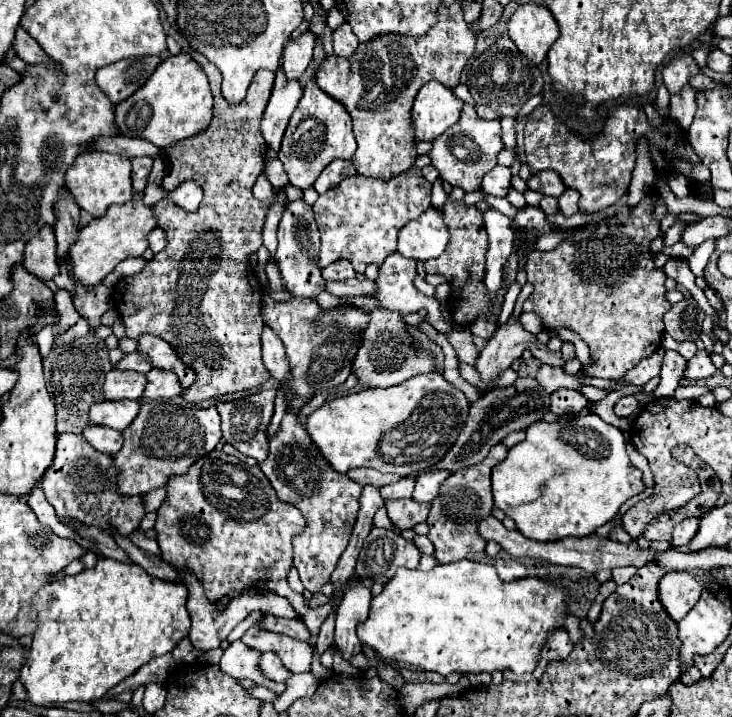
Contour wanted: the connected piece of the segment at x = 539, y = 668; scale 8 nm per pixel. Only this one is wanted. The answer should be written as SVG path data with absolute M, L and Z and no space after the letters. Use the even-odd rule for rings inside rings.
M554 629L552 633L550 633L550 639L544 643L544 649L540 651L540 661L538 661L538 665L536 665L536 669L534 669L534 673L532 673L532 677L540 677L540 673L544 673L544 669L546 669L546 663L550 661L550 659L564 659L564 657L568 657L568 653L572 651L572 641L570 641L570 637L568 637L568 631L566 629Z

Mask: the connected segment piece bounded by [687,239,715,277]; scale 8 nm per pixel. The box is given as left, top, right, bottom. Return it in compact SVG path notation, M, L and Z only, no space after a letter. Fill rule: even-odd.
M708 239L695 249L693 255L687 260L690 270L696 277L703 277L704 268L714 249L715 239Z

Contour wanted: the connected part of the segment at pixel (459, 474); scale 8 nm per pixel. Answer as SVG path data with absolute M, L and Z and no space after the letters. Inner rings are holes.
M502 443L494 445L490 449L490 455L480 461L478 465L472 465L468 469L460 469L456 473L452 473L448 477L448 481L444 481L444 485L440 485L440 493L438 497L430 503L430 513L428 513L428 539L434 545L434 559L438 563L454 563L454 561L462 561L468 555L474 555L478 551L486 549L486 541L480 537L480 533L476 533L476 523L480 523L484 517L492 515L492 507L494 507L494 499L492 499L492 489L490 489L490 469L504 461L508 453L508 447L504 447Z

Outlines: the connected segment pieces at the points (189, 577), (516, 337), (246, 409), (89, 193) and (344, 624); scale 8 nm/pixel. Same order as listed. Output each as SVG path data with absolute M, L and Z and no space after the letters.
M183 571L180 573L182 580L188 585L190 589L190 597L188 597L188 603L186 603L186 609L190 613L190 619L192 619L192 629L190 629L190 641L196 649L200 651L210 651L210 649L216 649L222 645L222 641L228 637L228 633L244 619L248 617L252 611L264 611L264 613L272 613L276 617L300 617L296 613L296 609L288 603L286 597L280 597L280 595L274 595L274 593L260 593L260 591L246 591L244 595L240 595L238 599L232 599L226 607L218 607L216 603L210 603L206 597L204 597L204 589L200 585L200 581L196 581L196 577L189 571Z
M510 317L506 327L498 327L496 335L486 343L484 351L480 353L476 365L476 371L486 385L486 389L492 389L496 383L496 377L512 365L514 359L522 355L524 349L532 349L534 357L542 363L564 367L564 357L560 351L550 351L548 347L540 345L536 335L524 331L520 321Z
M264 389L256 395L250 395L240 401L230 403L218 403L218 413L222 417L222 437L226 443L236 447L240 453L254 457L258 463L262 463L268 457L268 439L266 439L266 427L274 413L274 397L276 389Z
M104 151L82 153L68 167L64 181L66 181L66 187L70 189L70 193L74 195L76 203L94 217L102 217L106 213L106 209L114 203L122 205L122 203L132 199L130 161L126 157L120 157L120 155L112 155L112 153L104 153Z
M354 575L348 581L348 589L344 591L340 605L336 607L334 643L338 647L338 655L344 661L350 661L354 655L358 655L362 651L362 643L356 635L356 625L368 617L370 599L372 599L370 589L362 587L358 583L358 577Z

